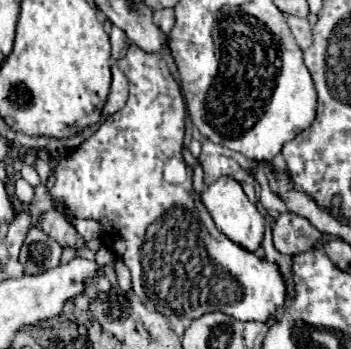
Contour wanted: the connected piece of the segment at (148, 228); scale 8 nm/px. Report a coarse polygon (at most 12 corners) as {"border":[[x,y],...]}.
{"border":[[164,57],[36,187],[98,219],[164,315],[268,321],[276,263],[220,233],[182,157]]}

